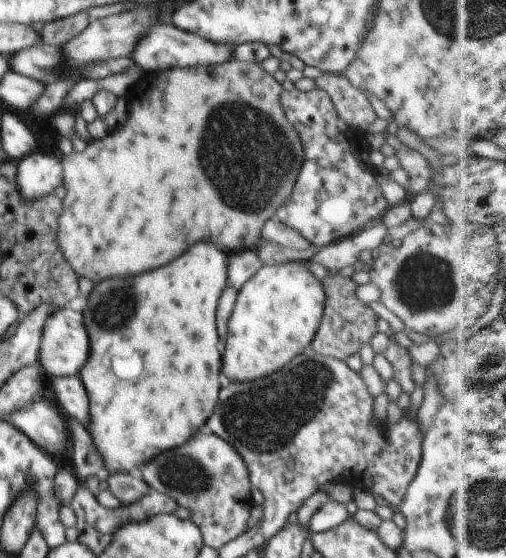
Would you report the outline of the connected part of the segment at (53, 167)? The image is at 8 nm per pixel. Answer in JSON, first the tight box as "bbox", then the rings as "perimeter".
{"bbox":[17,153,63,200],"perimeter":[[[31,153],[17,164],[18,192],[25,200],[54,193],[63,185],[63,167],[58,156]]]}

